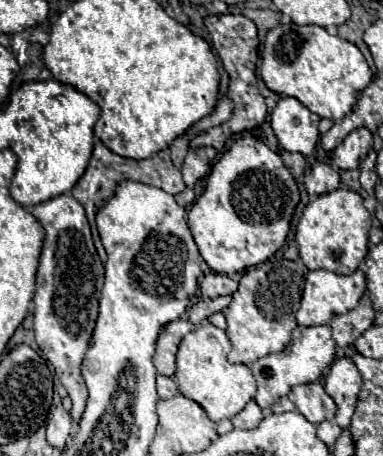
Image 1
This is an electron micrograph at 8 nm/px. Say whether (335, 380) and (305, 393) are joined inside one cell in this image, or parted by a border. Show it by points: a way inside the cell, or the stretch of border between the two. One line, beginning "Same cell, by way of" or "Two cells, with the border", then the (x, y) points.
Two cells, with the border (323, 384), (324, 390), (332, 397), (337, 406), (336, 415), (332, 418), (332, 421)

